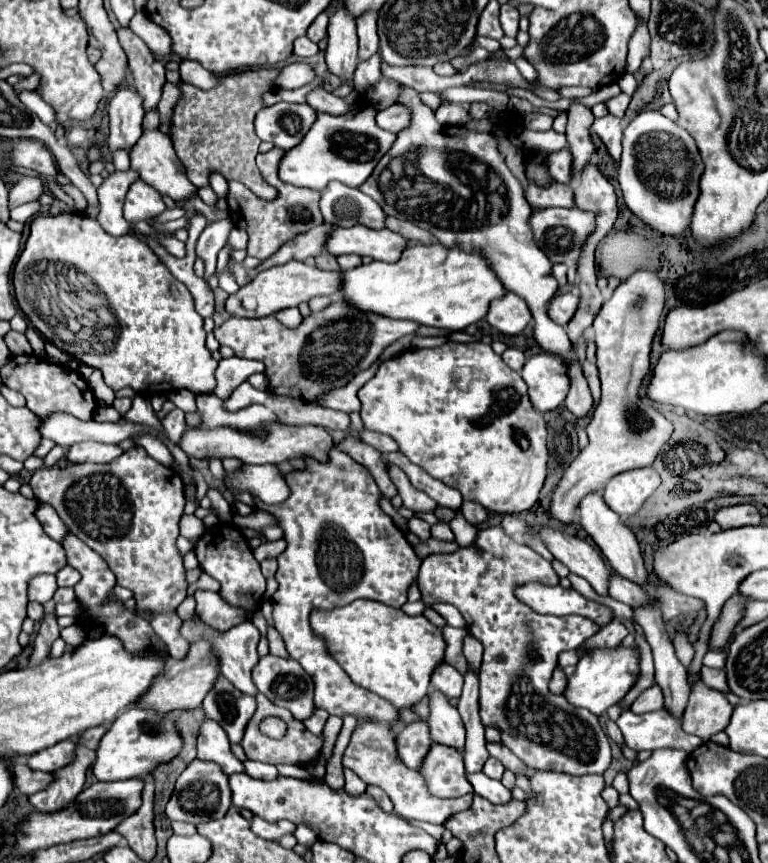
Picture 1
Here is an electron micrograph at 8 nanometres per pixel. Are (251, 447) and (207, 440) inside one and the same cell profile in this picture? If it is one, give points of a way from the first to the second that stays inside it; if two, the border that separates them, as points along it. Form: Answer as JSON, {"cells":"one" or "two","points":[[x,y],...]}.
{"cells":"one","points":[[229,441]]}

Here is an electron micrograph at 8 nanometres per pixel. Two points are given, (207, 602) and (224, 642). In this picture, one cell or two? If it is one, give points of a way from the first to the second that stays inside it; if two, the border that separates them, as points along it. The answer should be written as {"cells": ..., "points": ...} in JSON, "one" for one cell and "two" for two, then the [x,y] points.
{"cells":"two","points":[[196,615],[204,625],[209,625],[214,631],[219,632],[228,632],[232,627],[237,627],[251,620]]}

